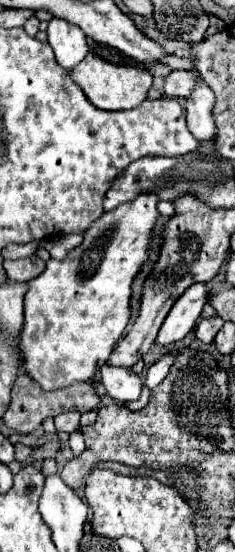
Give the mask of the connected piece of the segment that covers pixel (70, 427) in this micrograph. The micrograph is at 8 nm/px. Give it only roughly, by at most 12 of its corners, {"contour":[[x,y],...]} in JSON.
{"contour":[[65,412],[55,418],[57,430],[75,432],[79,412]]}

